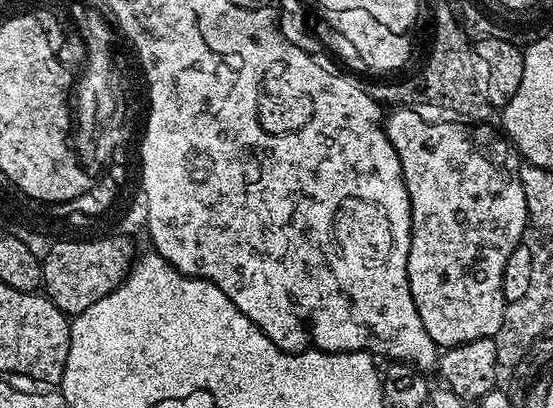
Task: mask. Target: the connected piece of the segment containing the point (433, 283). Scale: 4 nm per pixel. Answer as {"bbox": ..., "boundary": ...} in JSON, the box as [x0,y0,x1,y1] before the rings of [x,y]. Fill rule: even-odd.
{"bbox":[384,106,529,350],"boundary":[[[400,106],[387,113],[384,121],[384,129],[390,138],[390,146],[394,146],[394,154],[398,154],[398,162],[402,162],[402,178],[406,182],[406,190],[410,198],[410,214],[412,215],[412,237],[410,238],[410,254],[408,255],[408,277],[410,278],[410,294],[414,298],[414,306],[418,306],[418,318],[422,318],[422,326],[426,326],[426,334],[441,349],[447,350],[475,340],[491,340],[498,334],[502,325],[506,301],[502,294],[502,278],[506,270],[506,262],[510,254],[525,239],[524,227],[529,227],[528,207],[526,206],[526,194],[520,185],[519,175],[507,172],[499,168],[488,156],[483,156],[476,149],[474,141],[468,137],[468,132],[460,124],[431,124],[423,120],[412,106]]]}

